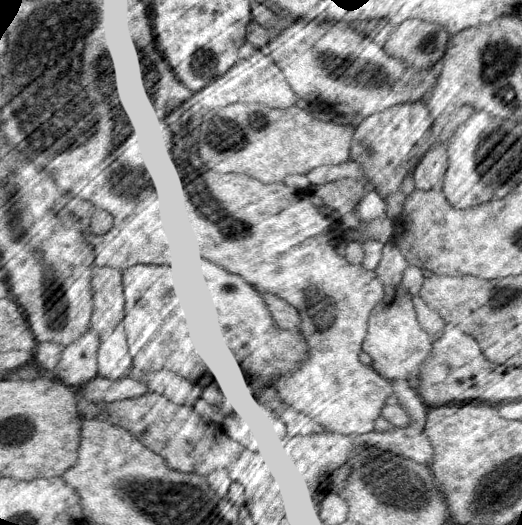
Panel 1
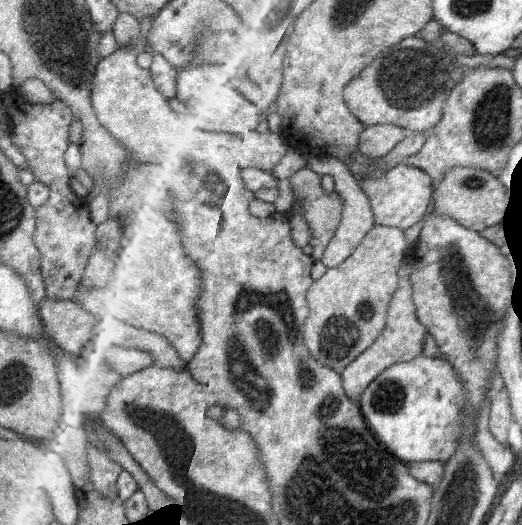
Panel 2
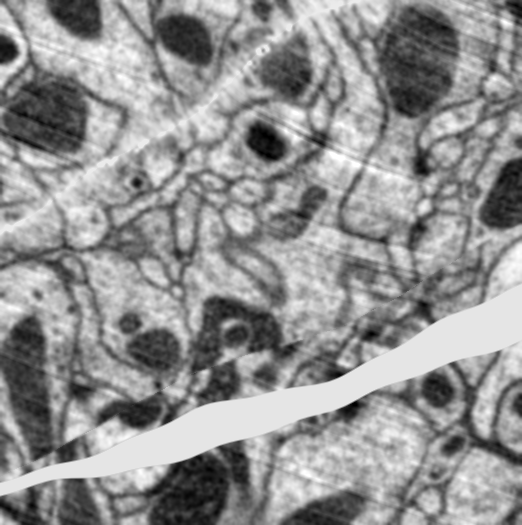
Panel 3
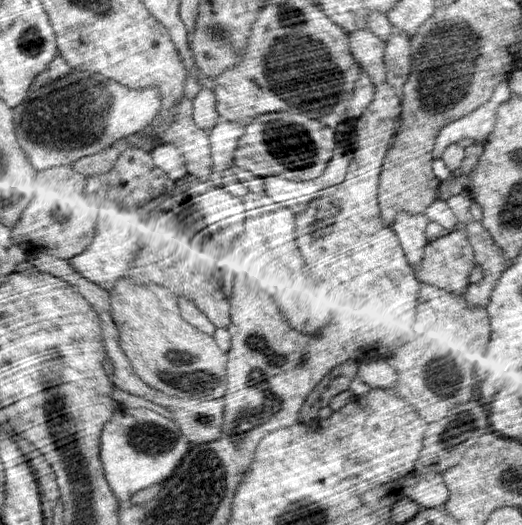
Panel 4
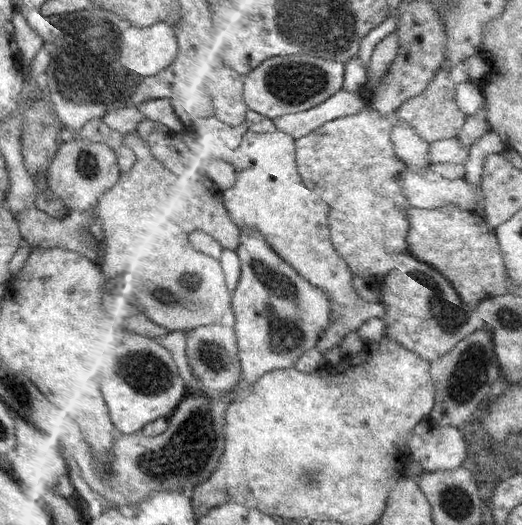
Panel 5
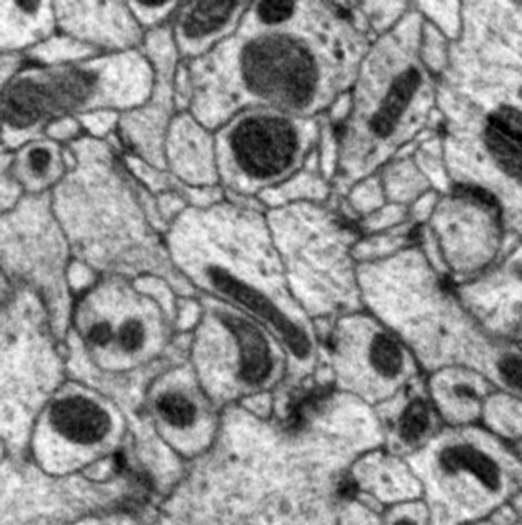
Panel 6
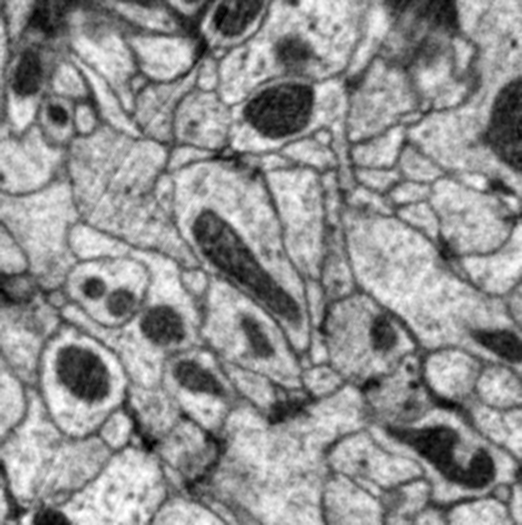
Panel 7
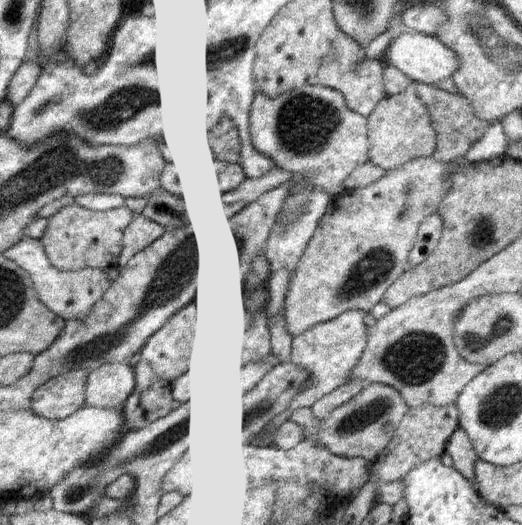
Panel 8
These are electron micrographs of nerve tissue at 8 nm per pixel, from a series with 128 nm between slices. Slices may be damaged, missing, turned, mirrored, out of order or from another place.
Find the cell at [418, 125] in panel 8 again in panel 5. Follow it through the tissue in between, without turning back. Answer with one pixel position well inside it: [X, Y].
[226, 85]

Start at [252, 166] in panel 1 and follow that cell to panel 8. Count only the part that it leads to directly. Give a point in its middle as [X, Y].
[491, 326]

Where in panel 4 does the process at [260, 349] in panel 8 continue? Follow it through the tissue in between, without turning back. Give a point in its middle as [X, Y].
[433, 377]

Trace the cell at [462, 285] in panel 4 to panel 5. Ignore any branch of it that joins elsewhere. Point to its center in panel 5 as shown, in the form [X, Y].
[430, 192]

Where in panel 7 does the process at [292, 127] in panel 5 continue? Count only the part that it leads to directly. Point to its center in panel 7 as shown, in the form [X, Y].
[306, 151]

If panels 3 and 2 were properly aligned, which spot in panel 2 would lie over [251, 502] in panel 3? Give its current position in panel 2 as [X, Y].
[302, 485]

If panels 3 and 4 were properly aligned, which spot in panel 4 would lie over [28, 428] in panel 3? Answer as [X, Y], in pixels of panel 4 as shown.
[61, 441]

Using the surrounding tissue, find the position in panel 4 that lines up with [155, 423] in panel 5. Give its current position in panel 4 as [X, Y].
[155, 481]

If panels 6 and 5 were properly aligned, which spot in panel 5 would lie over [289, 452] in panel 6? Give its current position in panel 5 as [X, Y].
[335, 417]

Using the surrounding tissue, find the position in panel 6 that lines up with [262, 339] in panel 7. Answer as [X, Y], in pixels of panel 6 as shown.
[262, 353]

